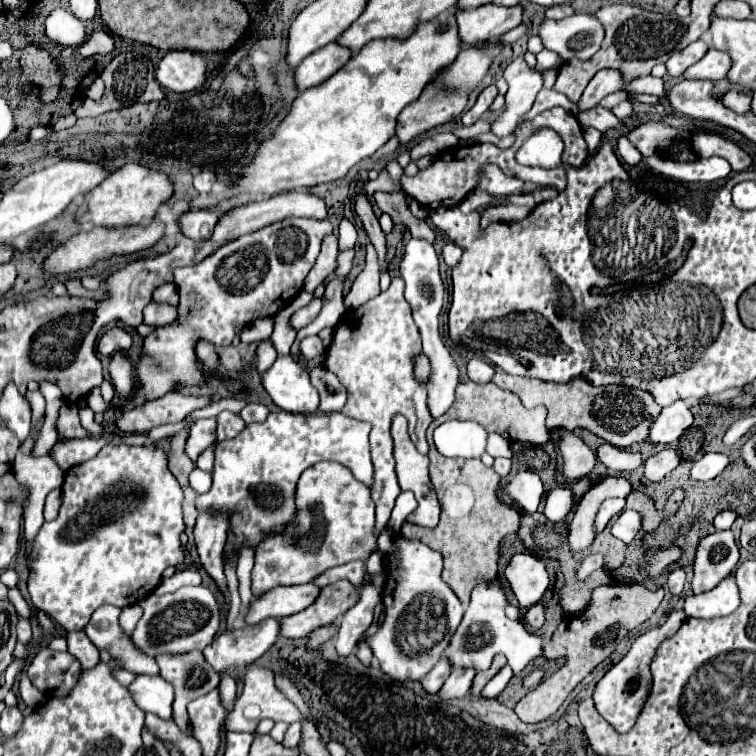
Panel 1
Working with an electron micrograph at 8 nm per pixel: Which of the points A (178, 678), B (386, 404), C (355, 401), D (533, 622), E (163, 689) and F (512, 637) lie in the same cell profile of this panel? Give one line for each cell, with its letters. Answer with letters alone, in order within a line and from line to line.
A
B C
D
E
F

